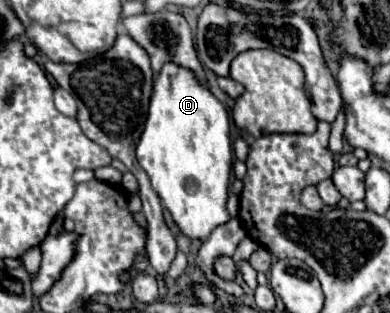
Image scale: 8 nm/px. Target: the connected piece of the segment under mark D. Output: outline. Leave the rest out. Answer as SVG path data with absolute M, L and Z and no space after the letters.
M164 63L154 77L148 119L136 147L136 159L184 235L204 241L212 229L230 221L226 211L232 170L228 111L190 69Z

